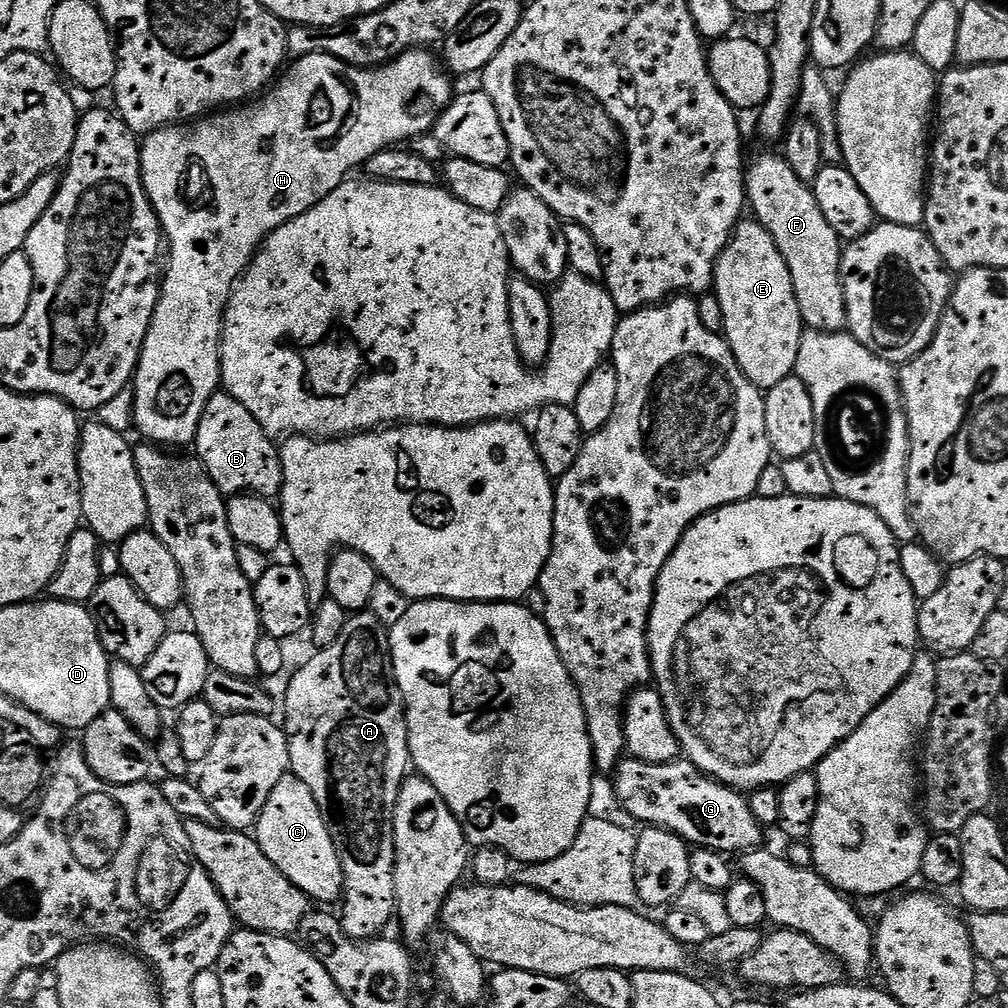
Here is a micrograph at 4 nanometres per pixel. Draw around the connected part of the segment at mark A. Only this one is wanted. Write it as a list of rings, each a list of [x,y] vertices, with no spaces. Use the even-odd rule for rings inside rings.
[[[367,610],[349,615],[342,634],[338,636],[338,642],[330,646],[313,651],[313,656],[293,674],[288,680],[288,689],[284,692],[284,704],[282,700],[282,712],[284,708],[284,720],[282,727],[285,736],[288,737],[288,763],[291,775],[297,776],[306,786],[310,786],[310,794],[324,809],[324,818],[328,822],[328,829],[332,835],[332,841],[342,862],[344,871],[344,894],[342,905],[344,912],[339,913],[340,925],[345,936],[351,940],[375,940],[388,928],[388,923],[393,923],[396,916],[396,831],[394,830],[394,814],[398,806],[398,796],[402,790],[406,777],[410,772],[410,757],[408,754],[408,717],[404,710],[402,690],[396,681],[396,671],[392,665],[392,651],[390,650],[390,629],[374,614]]]

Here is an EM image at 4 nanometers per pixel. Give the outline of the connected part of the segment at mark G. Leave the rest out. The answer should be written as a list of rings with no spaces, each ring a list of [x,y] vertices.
[[[635,758],[621,759],[620,763],[616,765],[616,771],[614,773],[614,779],[616,779],[616,796],[620,799],[620,804],[633,816],[636,820],[641,820],[641,825],[651,826],[654,828],[664,828],[668,832],[678,834],[682,839],[689,844],[689,846],[695,846],[698,848],[713,848],[716,852],[722,852],[725,854],[743,854],[750,852],[761,847],[760,844],[764,840],[764,832],[766,832],[765,825],[761,824],[760,820],[756,817],[756,812],[752,809],[749,797],[745,795],[743,791],[730,788],[726,784],[720,783],[719,780],[713,780],[711,776],[706,775],[700,769],[695,768],[686,758],[677,758],[666,762],[665,764],[647,764],[644,760],[638,760]]]

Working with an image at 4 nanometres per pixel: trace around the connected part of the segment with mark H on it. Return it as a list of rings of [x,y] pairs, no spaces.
[[[413,48],[411,52],[402,53],[397,60],[392,60],[389,64],[381,64],[379,68],[355,68],[326,54],[301,56],[293,63],[296,65],[292,69],[289,67],[259,98],[253,99],[243,106],[233,107],[231,110],[220,110],[215,114],[209,114],[191,122],[181,122],[160,128],[157,132],[149,132],[143,137],[140,145],[142,182],[146,194],[154,206],[156,217],[160,219],[167,247],[168,244],[172,247],[169,252],[168,249],[166,252],[166,267],[163,269],[160,285],[160,301],[154,310],[154,318],[150,322],[150,330],[144,340],[144,348],[140,352],[140,361],[134,377],[136,428],[144,435],[141,437],[145,441],[157,446],[191,445],[195,441],[202,410],[206,410],[206,402],[210,402],[210,398],[222,384],[220,339],[224,336],[224,311],[228,308],[228,299],[232,296],[232,289],[236,287],[238,281],[247,272],[248,265],[260,251],[260,245],[264,243],[264,239],[274,230],[278,230],[278,226],[282,226],[286,222],[306,214],[306,210],[318,206],[318,202],[322,202],[322,198],[329,196],[339,184],[343,184],[355,173],[352,172],[355,168],[356,171],[363,169],[364,163],[370,158],[374,158],[374,154],[378,154],[383,148],[403,145],[405,142],[411,142],[416,137],[431,133],[435,129],[437,118],[452,103],[454,91],[452,92],[453,77],[446,71],[445,65],[437,57],[436,61],[430,53],[431,51],[422,48]]]

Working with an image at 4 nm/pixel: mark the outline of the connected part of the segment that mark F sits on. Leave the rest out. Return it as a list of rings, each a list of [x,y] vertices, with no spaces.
[[[764,152],[756,161],[749,163],[746,168],[746,200],[754,211],[755,219],[774,238],[786,266],[790,270],[790,278],[794,282],[794,294],[798,298],[798,310],[805,325],[813,332],[843,332],[848,322],[844,283],[840,277],[840,258],[842,241],[840,236],[826,222],[822,209],[814,198],[811,187],[785,162],[783,155]]]

